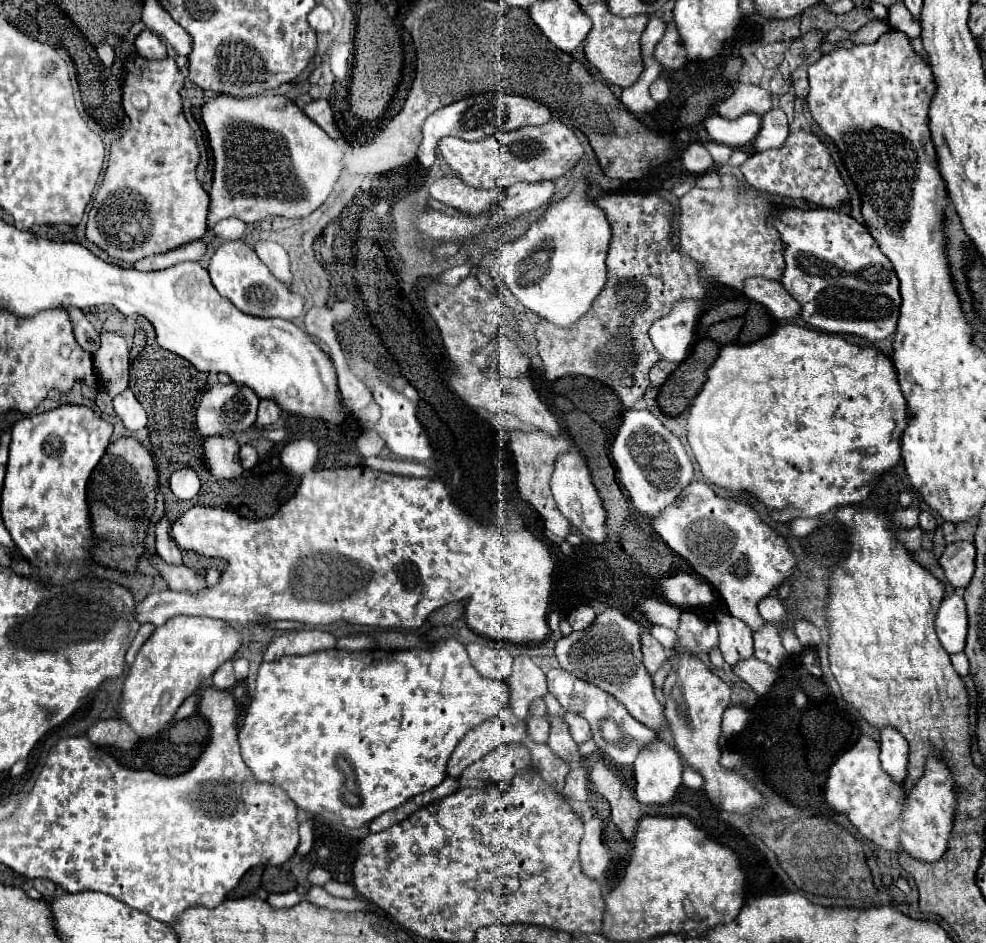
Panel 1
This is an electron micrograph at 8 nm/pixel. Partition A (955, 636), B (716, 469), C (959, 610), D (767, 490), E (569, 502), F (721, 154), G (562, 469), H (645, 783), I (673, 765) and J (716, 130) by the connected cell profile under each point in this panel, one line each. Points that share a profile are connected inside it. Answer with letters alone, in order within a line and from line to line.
A C
B D
E G
F
H I
J

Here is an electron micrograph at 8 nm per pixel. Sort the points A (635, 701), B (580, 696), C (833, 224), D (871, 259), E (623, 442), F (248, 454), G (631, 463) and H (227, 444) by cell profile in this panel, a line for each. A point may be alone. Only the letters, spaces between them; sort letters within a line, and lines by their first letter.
A
B
C D
E G
F
H

